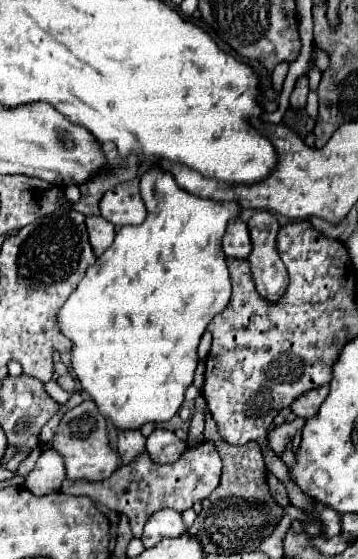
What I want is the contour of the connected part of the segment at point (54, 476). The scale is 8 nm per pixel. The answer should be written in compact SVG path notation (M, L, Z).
M55 448L41 452L35 468L29 472L25 486L35 494L59 492L61 482L65 480L65 460Z

